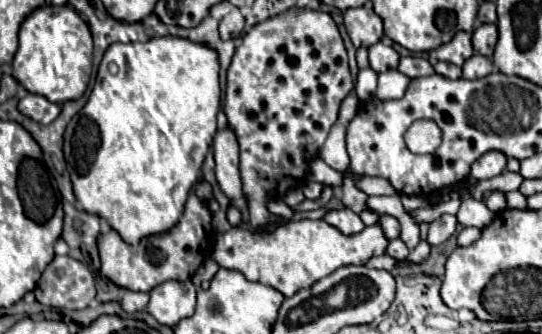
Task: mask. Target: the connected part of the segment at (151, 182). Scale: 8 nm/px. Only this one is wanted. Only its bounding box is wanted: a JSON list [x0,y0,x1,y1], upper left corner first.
[64,35,220,245]

